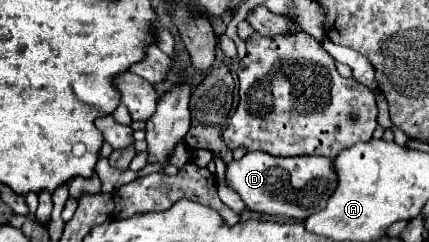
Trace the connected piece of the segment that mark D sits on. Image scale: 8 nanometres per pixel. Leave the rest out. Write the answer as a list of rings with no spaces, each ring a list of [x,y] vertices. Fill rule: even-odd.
[[[250,151],[242,159],[232,159],[226,165],[226,185],[232,187],[254,213],[304,221],[326,207],[332,189],[336,189],[336,175],[332,161],[326,157],[274,157],[264,151]]]

